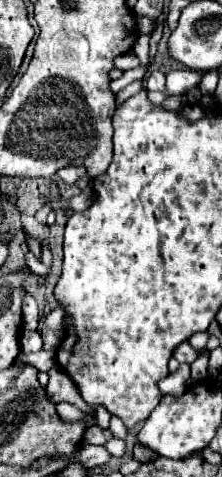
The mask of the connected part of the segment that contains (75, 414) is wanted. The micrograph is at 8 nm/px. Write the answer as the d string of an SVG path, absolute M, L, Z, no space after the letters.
M58 403L56 411L58 411L58 417L62 417L62 421L84 421L86 429L94 425L94 421L90 421L90 417L86 417L80 409L76 409L70 403Z

